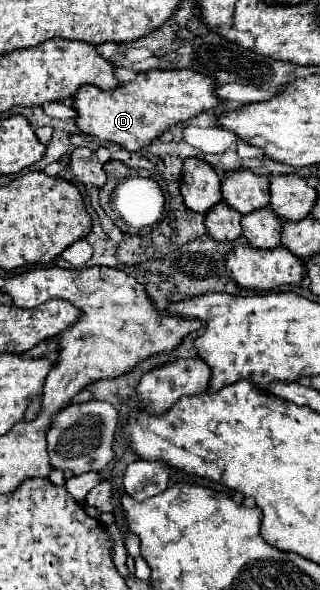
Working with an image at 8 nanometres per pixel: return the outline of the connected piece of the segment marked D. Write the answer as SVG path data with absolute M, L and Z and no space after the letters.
M152 69L148 73L140 73L136 81L132 83L124 83L114 91L100 91L98 87L82 87L76 97L74 97L74 109L78 113L78 117L74 119L76 125L80 127L80 131L88 133L88 135L96 135L98 139L122 145L128 151L138 151L142 147L148 147L152 141L156 141L164 131L168 131L170 127L174 127L176 123L184 123L188 119L194 119L196 115L216 107L222 99L216 95L216 81L194 73L194 71L158 71Z

